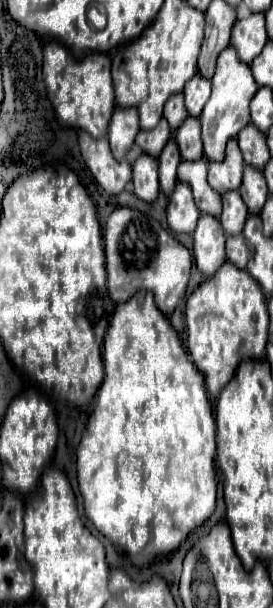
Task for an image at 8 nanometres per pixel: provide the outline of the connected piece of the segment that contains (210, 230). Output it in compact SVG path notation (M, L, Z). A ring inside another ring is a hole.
M201 213L197 229L193 233L193 255L197 269L203 277L211 277L219 265L225 261L225 233L217 217L207 217Z

